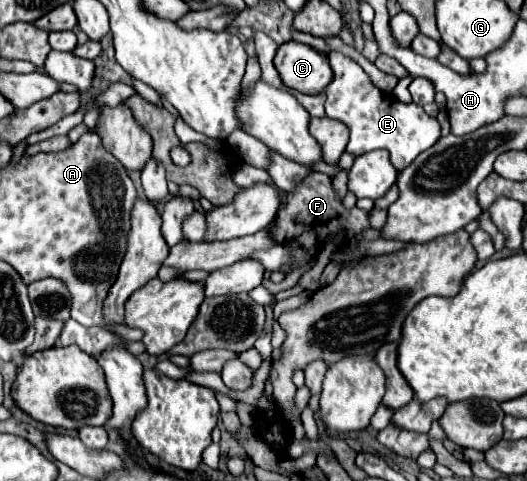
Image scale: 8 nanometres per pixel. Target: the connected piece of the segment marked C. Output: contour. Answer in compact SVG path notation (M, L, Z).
M287 41L275 53L275 69L281 81L299 93L321 93L333 79L327 55L309 45Z

